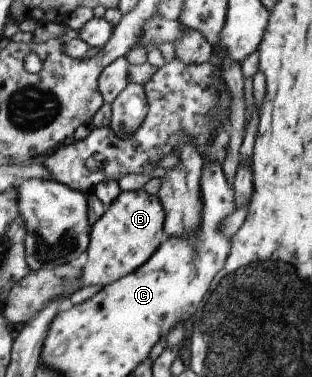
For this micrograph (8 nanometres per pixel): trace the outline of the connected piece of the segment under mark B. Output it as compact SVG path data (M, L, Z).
M144 189L120 192L105 213L90 229L90 243L86 254L87 263L83 268L81 285L109 284L139 269L167 241L164 230L165 212L158 195L151 195Z

